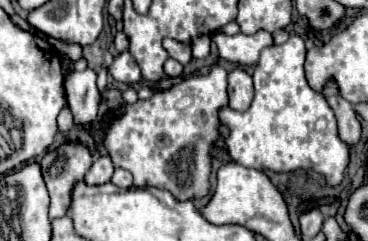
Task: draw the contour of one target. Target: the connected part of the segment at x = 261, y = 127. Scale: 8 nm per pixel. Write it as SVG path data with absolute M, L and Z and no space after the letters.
M290 36L282 46L268 46L262 50L260 60L254 68L254 100L246 112L236 112L230 108L220 110L220 122L230 128L226 144L228 154L242 166L274 172L292 172L298 168L314 168L326 176L328 184L340 184L342 174L350 162L348 146L338 138L336 116L328 106L326 98L314 92L304 78L304 40L300 36Z

